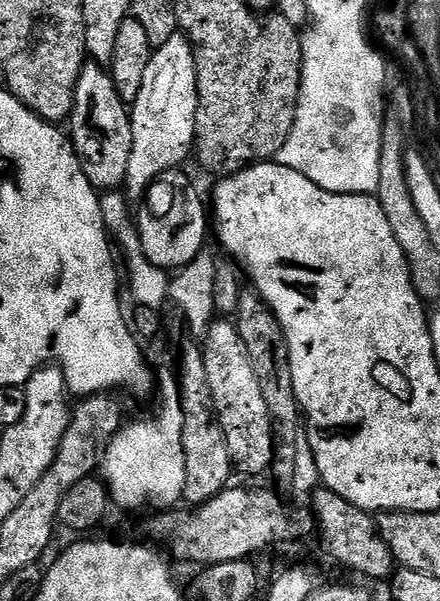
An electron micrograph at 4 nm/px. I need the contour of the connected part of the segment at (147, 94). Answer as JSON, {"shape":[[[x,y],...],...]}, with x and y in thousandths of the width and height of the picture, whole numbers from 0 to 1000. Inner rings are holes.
{"shape":[[[402,57],[377,77],[352,82],[323,130],[323,151],[295,175],[305,243],[295,250],[295,276],[286,301],[293,328],[325,328],[366,291],[407,281],[425,260],[434,261],[445,238],[445,111],[436,72],[425,60]]]}

